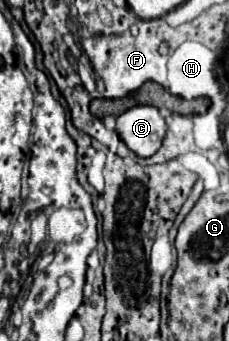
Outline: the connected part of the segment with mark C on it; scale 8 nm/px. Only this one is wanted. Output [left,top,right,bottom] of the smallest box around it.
[116,106,166,158]

